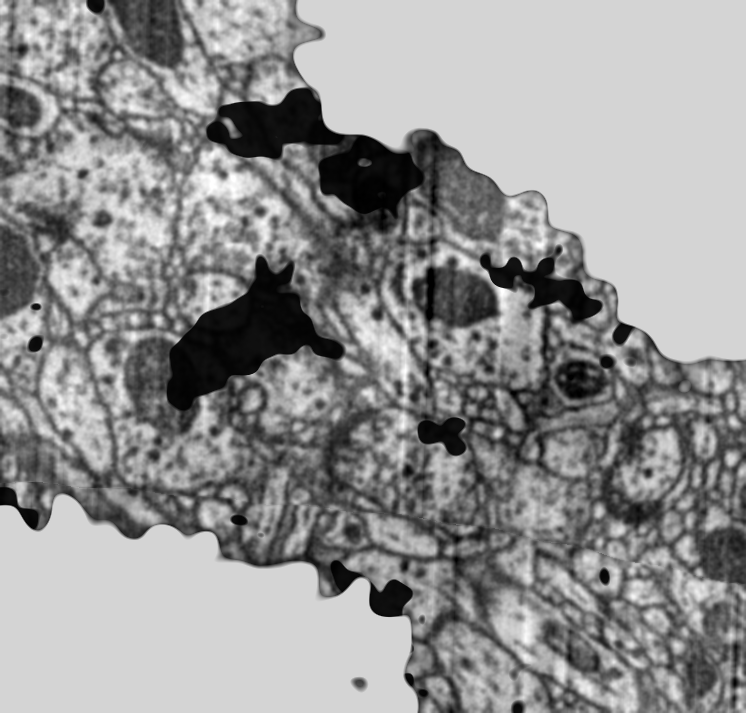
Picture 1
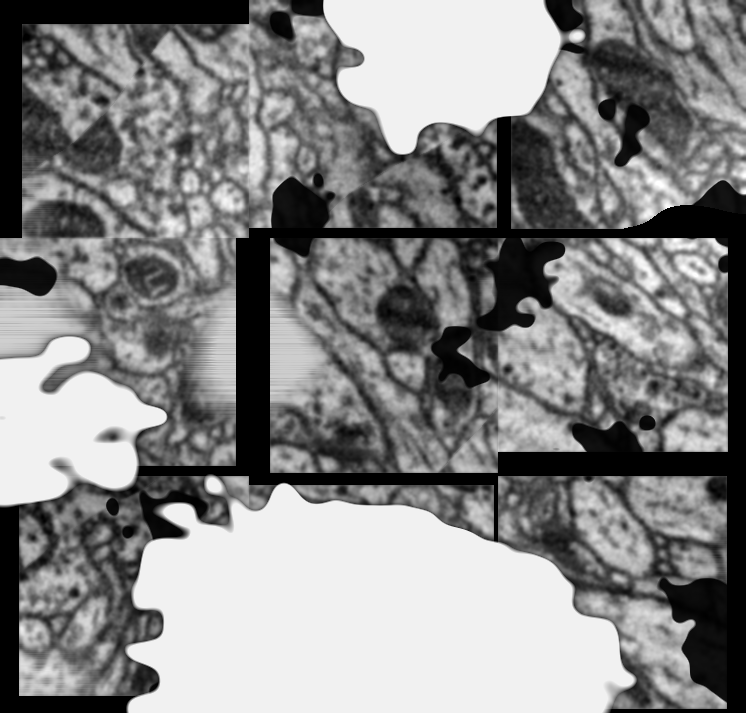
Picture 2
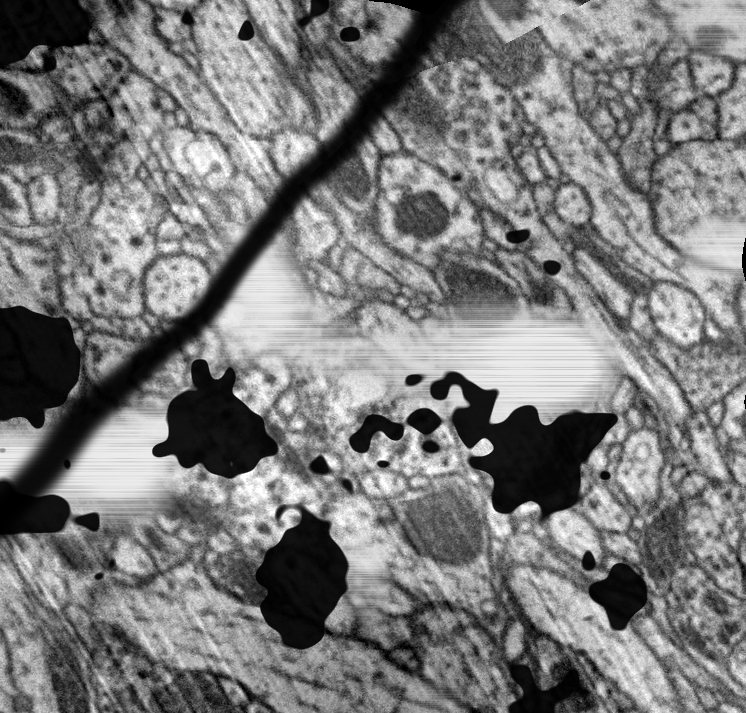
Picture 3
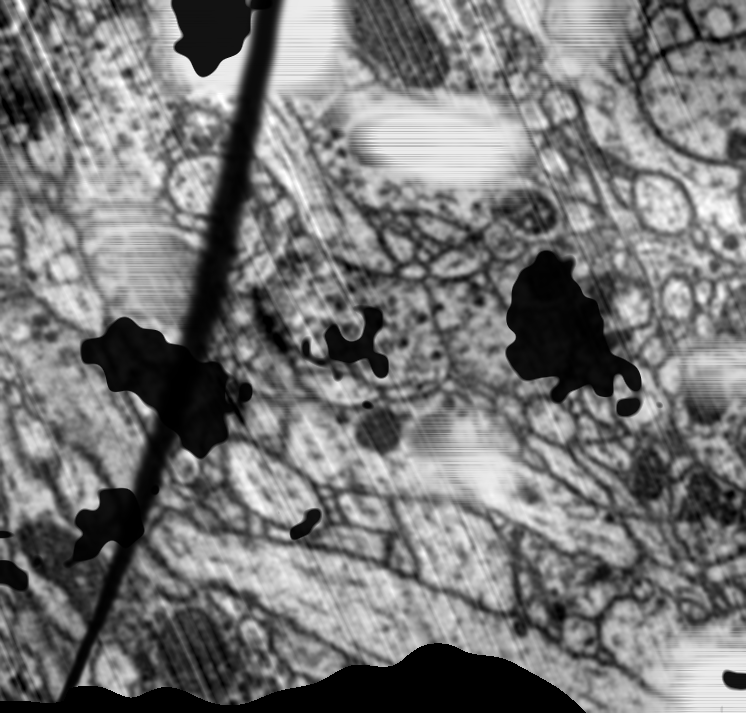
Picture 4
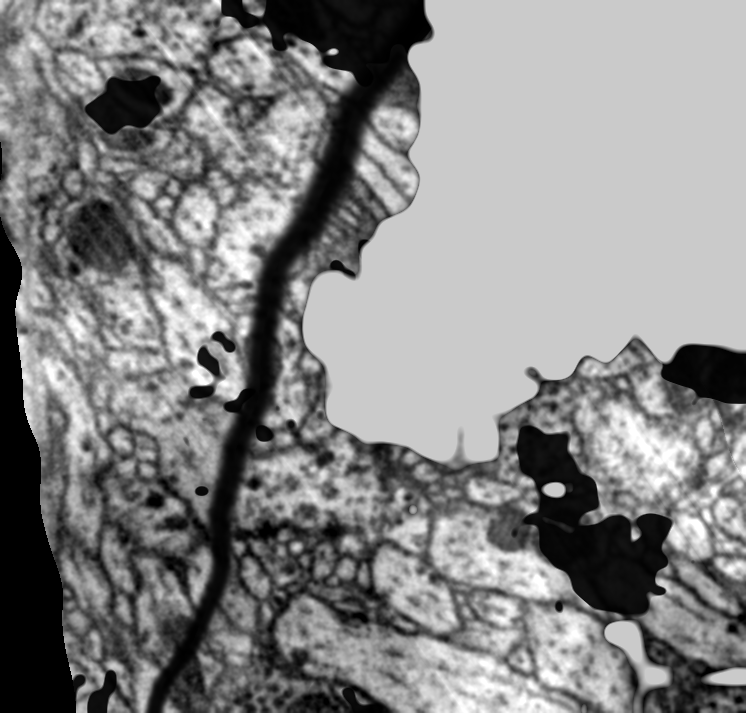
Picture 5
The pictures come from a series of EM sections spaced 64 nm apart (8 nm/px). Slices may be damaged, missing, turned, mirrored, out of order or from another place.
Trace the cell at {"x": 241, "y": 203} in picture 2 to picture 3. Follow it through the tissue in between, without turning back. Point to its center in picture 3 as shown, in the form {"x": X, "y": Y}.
{"x": 573, "y": 206}

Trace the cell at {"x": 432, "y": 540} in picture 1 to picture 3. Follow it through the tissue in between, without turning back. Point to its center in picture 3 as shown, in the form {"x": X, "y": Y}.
{"x": 385, "y": 484}

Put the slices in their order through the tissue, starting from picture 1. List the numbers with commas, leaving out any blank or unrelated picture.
1, 2, 4, 5, 3

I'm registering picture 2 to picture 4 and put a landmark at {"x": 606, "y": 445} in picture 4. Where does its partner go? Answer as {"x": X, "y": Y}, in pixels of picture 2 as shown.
{"x": 691, "y": 258}

